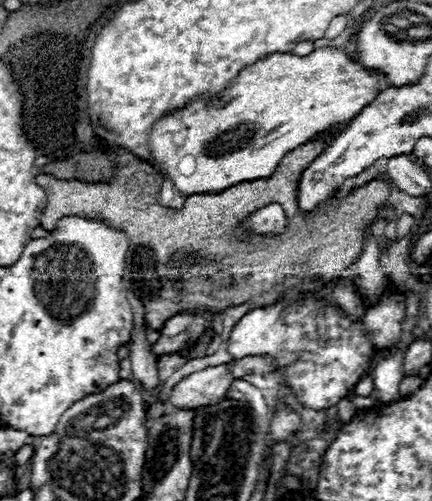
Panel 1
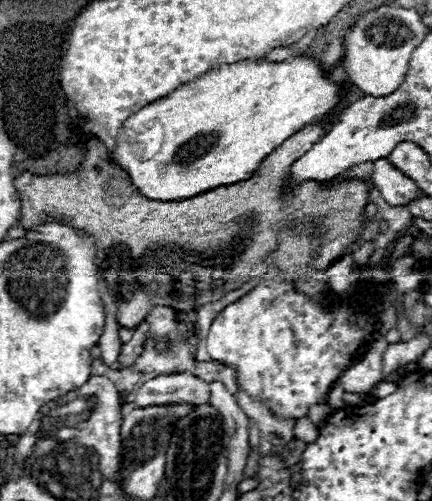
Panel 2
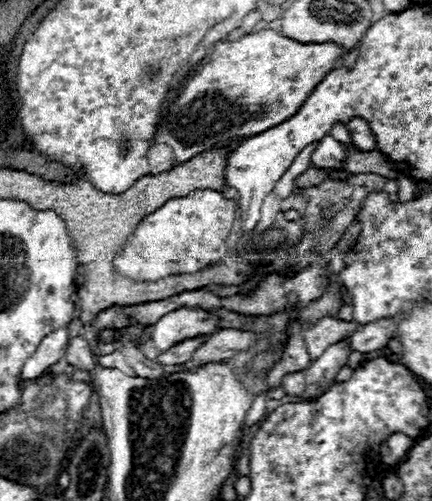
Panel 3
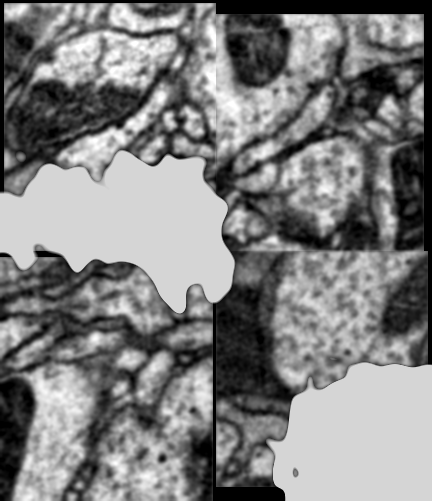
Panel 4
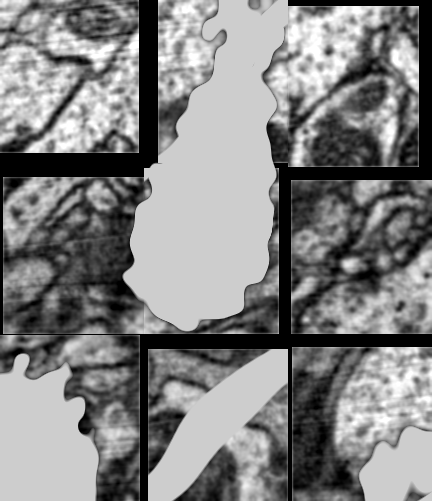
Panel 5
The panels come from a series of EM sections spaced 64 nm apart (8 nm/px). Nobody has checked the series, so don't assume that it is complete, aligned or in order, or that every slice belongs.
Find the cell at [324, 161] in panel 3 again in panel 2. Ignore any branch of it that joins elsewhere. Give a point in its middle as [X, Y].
[398, 190]

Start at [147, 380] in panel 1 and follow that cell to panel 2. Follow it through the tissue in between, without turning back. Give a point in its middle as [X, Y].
[111, 346]

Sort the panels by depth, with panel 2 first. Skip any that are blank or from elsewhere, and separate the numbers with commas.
2, 1, 5, 3, 4

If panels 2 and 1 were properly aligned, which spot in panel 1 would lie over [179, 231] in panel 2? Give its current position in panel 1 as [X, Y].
[204, 230]

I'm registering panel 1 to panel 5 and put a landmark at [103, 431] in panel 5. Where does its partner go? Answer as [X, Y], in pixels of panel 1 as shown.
[268, 418]

